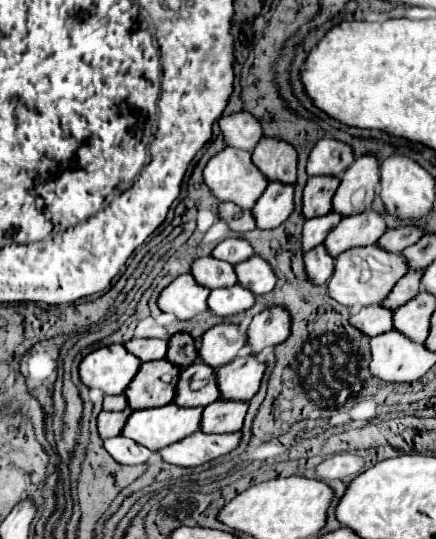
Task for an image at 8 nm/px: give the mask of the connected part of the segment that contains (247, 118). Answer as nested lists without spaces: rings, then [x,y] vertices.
[[[247,110],[219,118],[219,126],[225,136],[225,144],[235,146],[239,150],[251,152],[263,136],[261,122],[255,116],[251,116]]]

